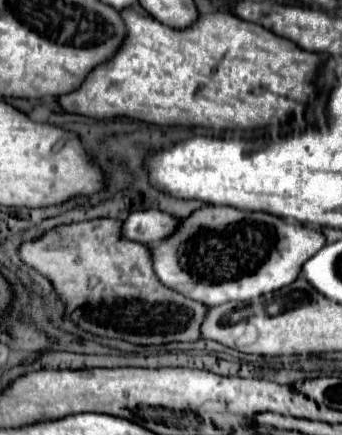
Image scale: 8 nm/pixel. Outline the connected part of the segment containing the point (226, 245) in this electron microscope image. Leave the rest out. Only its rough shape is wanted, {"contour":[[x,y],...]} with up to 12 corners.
{"contour":[[203,207],[151,247],[209,307],[293,283],[325,245],[263,211]]}

